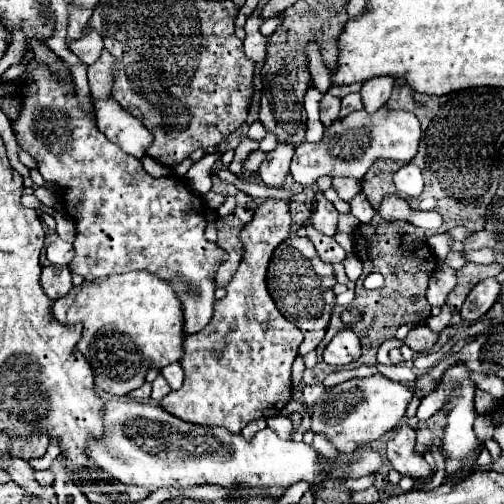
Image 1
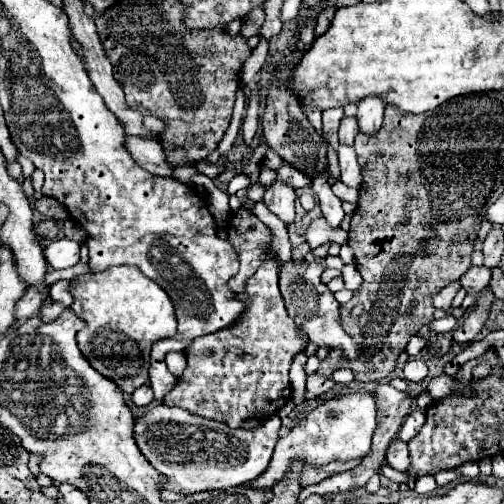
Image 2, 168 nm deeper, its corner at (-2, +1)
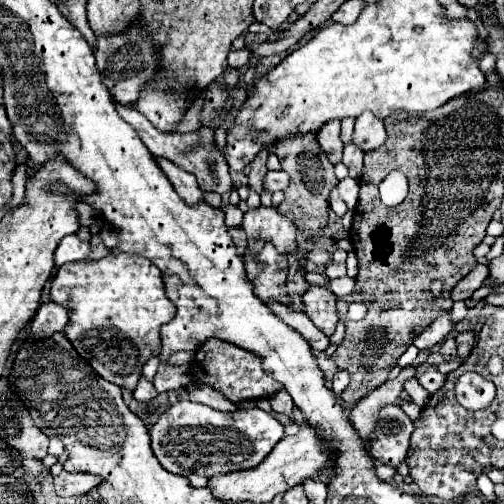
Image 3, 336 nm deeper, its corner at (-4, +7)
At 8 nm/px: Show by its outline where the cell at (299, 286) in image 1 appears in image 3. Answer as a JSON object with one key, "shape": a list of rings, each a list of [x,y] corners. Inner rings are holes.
{"shape":[[[311,286],[303,294],[303,304],[307,308],[307,316],[325,336],[331,336],[335,332],[335,326],[339,320],[335,302],[337,302],[337,296],[323,286]]]}

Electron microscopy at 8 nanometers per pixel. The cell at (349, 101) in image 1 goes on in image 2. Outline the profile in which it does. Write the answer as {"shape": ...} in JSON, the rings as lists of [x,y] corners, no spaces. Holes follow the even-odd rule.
{"shape":[[[345,116],[341,120],[341,126],[339,126],[339,142],[341,144],[353,144],[353,138],[355,138],[357,132],[359,132],[357,118],[355,116]]]}

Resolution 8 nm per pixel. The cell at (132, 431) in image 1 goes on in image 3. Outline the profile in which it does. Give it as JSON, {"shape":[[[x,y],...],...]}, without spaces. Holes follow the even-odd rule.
{"shape":[[[181,400],[163,412],[149,434],[153,452],[165,470],[179,476],[199,474],[205,478],[261,464],[285,436],[283,424],[259,408],[219,412],[189,400]]]}

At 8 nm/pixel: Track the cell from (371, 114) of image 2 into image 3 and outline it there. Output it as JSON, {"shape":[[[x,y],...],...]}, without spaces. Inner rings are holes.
{"shape":[[[363,112],[355,122],[353,144],[363,152],[373,152],[385,142],[385,126],[371,112]]]}

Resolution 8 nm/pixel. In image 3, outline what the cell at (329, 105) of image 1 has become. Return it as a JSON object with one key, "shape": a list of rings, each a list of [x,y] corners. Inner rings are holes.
{"shape":[[[333,120],[333,122],[325,124],[325,128],[321,128],[321,132],[317,132],[317,142],[319,142],[321,150],[327,154],[327,158],[331,160],[331,164],[339,164],[341,154],[343,154],[343,142],[339,138],[339,128],[341,128],[341,122]]]}

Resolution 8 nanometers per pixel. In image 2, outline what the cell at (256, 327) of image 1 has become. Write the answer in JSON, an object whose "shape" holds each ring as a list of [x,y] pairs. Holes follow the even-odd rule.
{"shape":[[[269,250],[267,260],[245,280],[247,300],[243,302],[243,314],[231,326],[199,336],[185,348],[187,368],[175,388],[163,398],[163,404],[241,428],[245,420],[255,416],[269,418],[289,402],[289,368],[307,342],[285,310],[277,274],[279,262],[273,250]]]}

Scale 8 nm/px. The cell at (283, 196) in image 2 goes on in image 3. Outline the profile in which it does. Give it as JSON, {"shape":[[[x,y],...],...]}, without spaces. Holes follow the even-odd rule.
{"shape":[[[261,206],[257,210],[249,210],[243,216],[243,230],[255,258],[263,250],[265,242],[271,242],[283,256],[289,256],[297,248],[297,228],[293,228],[293,224],[285,220],[277,208]]]}

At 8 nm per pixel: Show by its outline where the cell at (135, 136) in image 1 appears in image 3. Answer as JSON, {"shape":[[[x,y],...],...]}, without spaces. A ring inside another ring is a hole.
{"shape":[[[157,158],[157,164],[165,172],[165,176],[169,178],[169,182],[173,184],[175,192],[187,204],[199,204],[199,202],[203,202],[203,192],[201,192],[201,188],[197,188],[197,180],[193,180],[193,174],[181,170],[171,160],[165,160],[165,158]]]}

